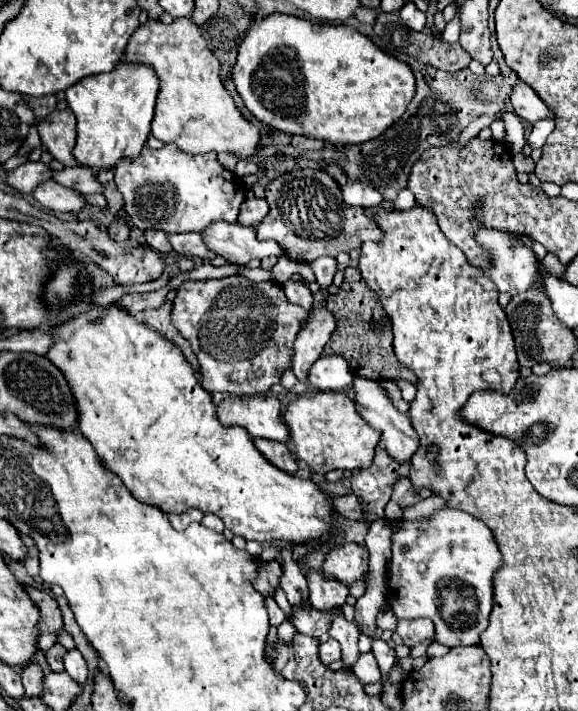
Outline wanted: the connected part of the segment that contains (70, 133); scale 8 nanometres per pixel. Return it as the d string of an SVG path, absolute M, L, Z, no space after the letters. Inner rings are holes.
M53 111L45 119L37 123L37 131L41 137L41 143L47 147L47 151L61 161L67 167L75 165L75 159L71 157L71 149L75 145L75 115L65 111Z

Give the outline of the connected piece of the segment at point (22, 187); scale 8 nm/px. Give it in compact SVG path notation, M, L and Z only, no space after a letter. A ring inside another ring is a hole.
M27 161L7 173L7 185L21 193L31 193L31 189L35 189L39 181L47 181L47 179L51 179L51 169L41 161L37 163Z

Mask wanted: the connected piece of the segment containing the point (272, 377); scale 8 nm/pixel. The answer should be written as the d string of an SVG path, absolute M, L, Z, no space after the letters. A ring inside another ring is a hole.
M233 275L225 279L203 279L187 281L177 289L173 301L171 321L181 331L181 335L191 343L195 357L199 361L199 383L203 389L225 391L237 397L251 397L267 393L275 383L281 381L285 369L291 367L293 341L299 333L299 325L307 317L307 311L299 305L289 303L283 289L275 281L253 283L243 275Z

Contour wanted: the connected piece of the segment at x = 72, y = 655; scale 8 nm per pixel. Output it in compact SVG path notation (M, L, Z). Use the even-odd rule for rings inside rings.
M73 649L65 655L65 671L73 677L73 681L77 681L79 685L85 685L85 681L89 679L89 667L87 661L83 659L83 655Z

